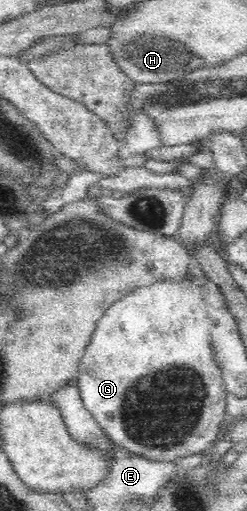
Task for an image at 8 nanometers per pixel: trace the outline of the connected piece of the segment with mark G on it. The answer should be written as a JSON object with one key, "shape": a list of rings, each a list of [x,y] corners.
{"shape":[[[163,281],[149,287],[141,287],[131,297],[115,303],[111,307],[111,311],[107,309],[107,315],[101,321],[97,321],[93,337],[91,337],[91,341],[89,341],[89,345],[87,345],[83,357],[80,359],[77,380],[84,406],[111,441],[128,449],[132,454],[149,461],[172,462],[175,459],[185,459],[190,455],[205,454],[220,440],[221,429],[223,429],[223,423],[225,423],[228,391],[213,355],[211,328],[212,321],[207,315],[207,306],[203,301],[201,287],[190,285],[189,281],[182,283]]]}

